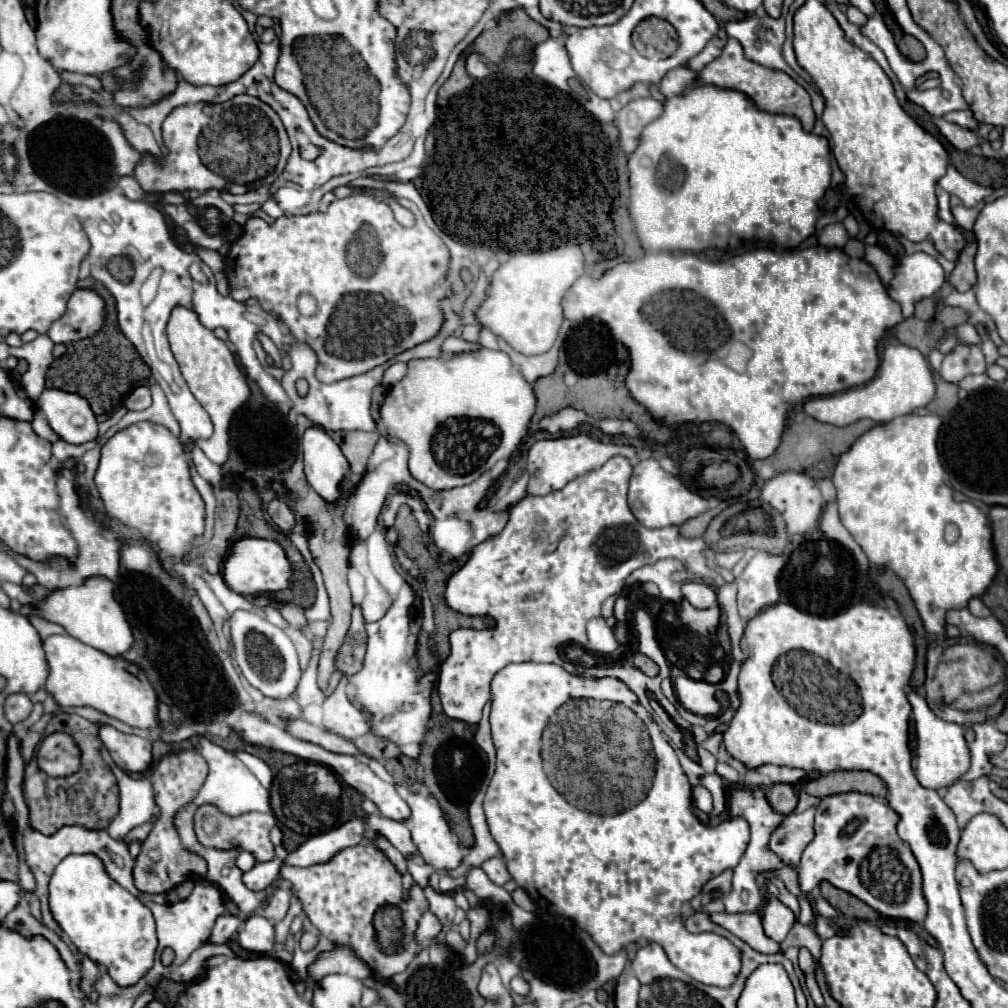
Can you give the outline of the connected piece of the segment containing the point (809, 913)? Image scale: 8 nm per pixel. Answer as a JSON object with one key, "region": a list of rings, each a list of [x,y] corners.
{"region":[[[800,891],[800,893],[798,893],[798,899],[800,899],[800,917],[798,917],[798,921],[808,925],[808,923],[814,919],[814,911],[812,911],[810,901],[808,901],[808,897],[806,897],[806,893],[804,893],[804,891]]]}

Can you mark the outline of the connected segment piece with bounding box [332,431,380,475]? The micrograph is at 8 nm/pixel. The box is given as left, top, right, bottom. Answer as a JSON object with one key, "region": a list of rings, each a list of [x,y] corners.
{"region":[[[350,431],[350,433],[332,433],[332,439],[340,445],[344,457],[350,461],[350,475],[362,475],[366,471],[366,461],[378,441],[374,431]]]}

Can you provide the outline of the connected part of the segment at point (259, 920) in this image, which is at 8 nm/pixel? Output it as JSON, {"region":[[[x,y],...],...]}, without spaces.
{"region":[[[250,915],[238,931],[238,943],[246,951],[272,953],[274,951],[274,925],[262,915]]]}

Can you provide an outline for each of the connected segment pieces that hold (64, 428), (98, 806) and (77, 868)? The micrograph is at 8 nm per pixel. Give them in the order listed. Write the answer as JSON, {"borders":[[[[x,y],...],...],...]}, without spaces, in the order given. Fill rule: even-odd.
{"borders":[[[[46,389],[38,399],[38,407],[62,441],[86,443],[98,437],[96,415],[84,397],[60,389]]],[[[56,713],[50,719],[50,725],[46,727],[44,733],[54,733],[54,731],[72,735],[72,739],[76,741],[76,745],[82,751],[82,755],[80,755],[82,767],[74,775],[52,779],[52,777],[44,775],[34,761],[28,763],[28,771],[26,771],[26,779],[24,779],[24,795],[26,795],[26,803],[30,807],[32,827],[46,835],[52,835],[52,831],[56,831],[68,823],[82,825],[88,829],[106,829],[108,823],[118,815],[118,785],[116,785],[116,777],[112,775],[110,767],[106,767],[106,763],[100,757],[102,741],[98,735],[98,727],[78,715]]],[[[68,855],[60,861],[50,879],[50,909],[78,951],[104,965],[118,985],[136,983],[152,967],[158,947],[152,911],[110,879],[96,855]]]]}

